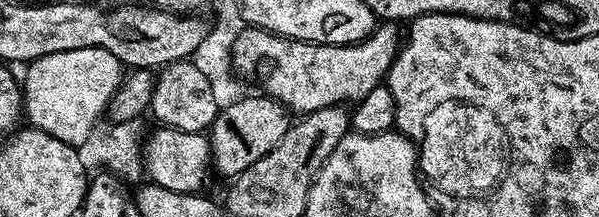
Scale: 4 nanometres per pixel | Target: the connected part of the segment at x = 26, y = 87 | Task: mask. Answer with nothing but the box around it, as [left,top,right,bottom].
[20,46,124,148]

